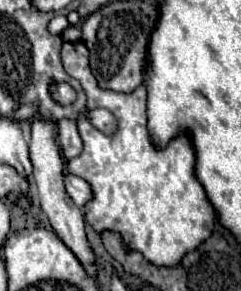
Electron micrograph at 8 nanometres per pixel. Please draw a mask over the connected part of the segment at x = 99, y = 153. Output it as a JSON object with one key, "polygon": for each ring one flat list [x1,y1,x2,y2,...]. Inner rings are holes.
{"polygon":[[68,43,62,45,62,63,70,77,78,79,86,91,88,109,106,107,118,117,118,131,108,137,102,135,96,127,90,125,90,121,80,119,78,131,84,141,84,149,78,157,74,157,66,169,72,175,82,177,92,187,92,199,84,205,84,217,86,223,102,235,102,231,114,231,120,237,126,237,130,241,130,249,138,249,146,261,152,265,178,265,182,261,182,253,190,253,190,249,196,249,210,237,214,227,214,209,206,199,206,193,202,185,194,177,194,151,188,137,178,137,168,143,166,149,156,149,150,141,148,129,146,129,146,91,144,85,140,85,134,93,114,93,114,91,102,91,96,85,96,79,90,73,88,65,88,49,84,43]]}

